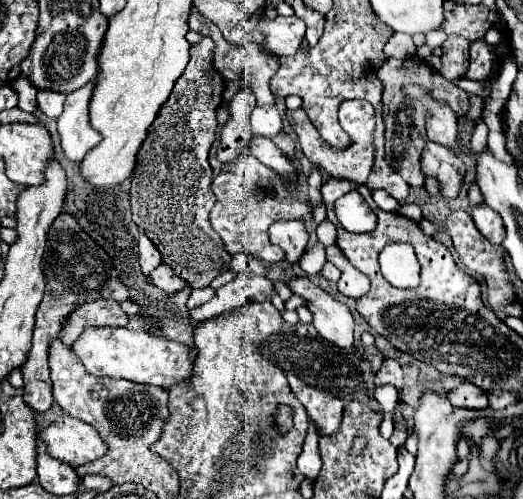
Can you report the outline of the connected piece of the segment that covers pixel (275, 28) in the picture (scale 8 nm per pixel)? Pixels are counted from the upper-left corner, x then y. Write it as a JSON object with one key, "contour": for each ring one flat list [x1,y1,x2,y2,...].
{"contour":[[277,16,275,20,263,18,259,30,265,34,265,48,277,56,295,54,305,36,305,22,299,16]]}

